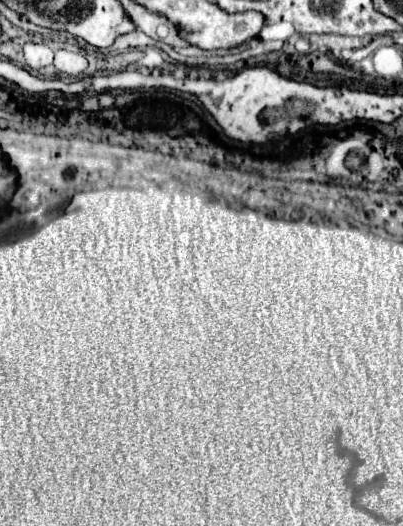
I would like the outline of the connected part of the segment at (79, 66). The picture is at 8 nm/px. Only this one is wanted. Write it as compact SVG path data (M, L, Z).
M55 51L55 69L69 77L79 77L87 69L87 59L81 53L73 51Z

